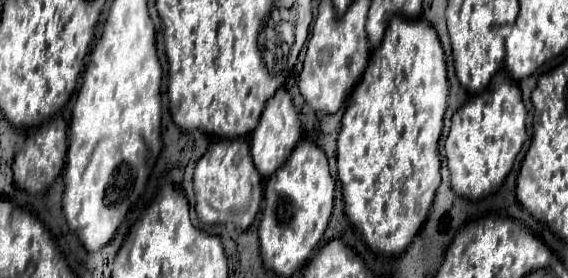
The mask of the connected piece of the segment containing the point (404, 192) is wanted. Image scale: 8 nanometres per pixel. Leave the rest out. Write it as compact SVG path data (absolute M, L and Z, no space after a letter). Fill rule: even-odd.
M393 18L379 50L373 52L359 86L347 102L337 138L337 176L343 186L345 214L373 252L389 256L403 254L427 218L441 182L439 136L443 130L447 96L447 70L435 28L425 20Z

